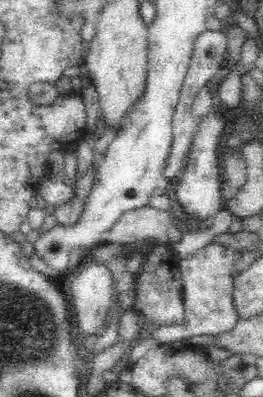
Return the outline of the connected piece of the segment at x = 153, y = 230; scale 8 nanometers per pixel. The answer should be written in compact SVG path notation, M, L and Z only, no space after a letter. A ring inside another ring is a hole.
M149 205L126 210L107 230L106 244L119 246L152 235L156 241L168 241L166 230L171 222L169 211Z

